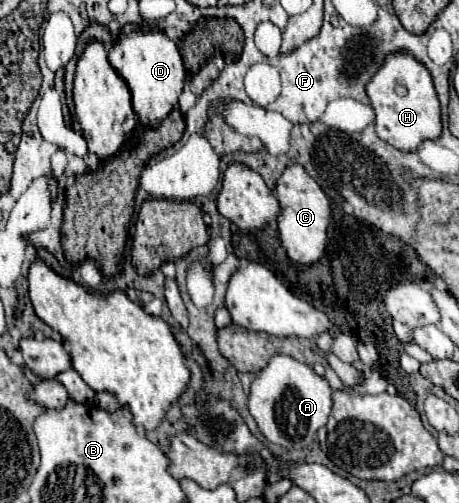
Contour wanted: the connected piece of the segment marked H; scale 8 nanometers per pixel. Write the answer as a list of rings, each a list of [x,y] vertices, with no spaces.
[[[400,52],[386,58],[382,68],[366,86],[370,104],[376,112],[378,136],[404,152],[416,152],[424,140],[442,136],[442,112],[430,72],[412,56]]]

